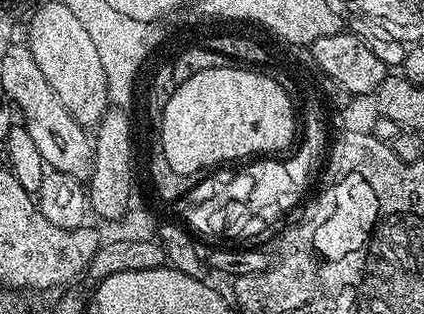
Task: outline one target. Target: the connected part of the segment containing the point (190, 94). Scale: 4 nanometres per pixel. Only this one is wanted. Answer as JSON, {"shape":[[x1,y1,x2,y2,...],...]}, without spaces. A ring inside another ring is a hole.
{"shape":[[228,64,224,68,208,68,208,72,200,72,196,76,192,76,192,80,184,80,184,84,180,84,172,92,171,98,164,108,161,137,164,156,167,157,168,164,171,165,172,172,174,173,196,173,205,171,205,166,214,166,217,162,230,162,233,158,246,158,249,154,252,156,270,156,275,152,273,150,282,150,294,138,294,110,296,104,290,98,290,94,285,90,281,81,269,78,266,74,258,68,243,68,238,64]]}

